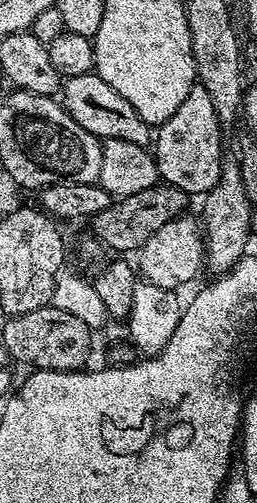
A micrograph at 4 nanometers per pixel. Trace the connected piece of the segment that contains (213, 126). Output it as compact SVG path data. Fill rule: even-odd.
M196 84L185 96L185 101L158 127L153 138L153 157L159 169L160 179L188 196L208 194L221 176L224 127L219 125L213 99L205 88Z

